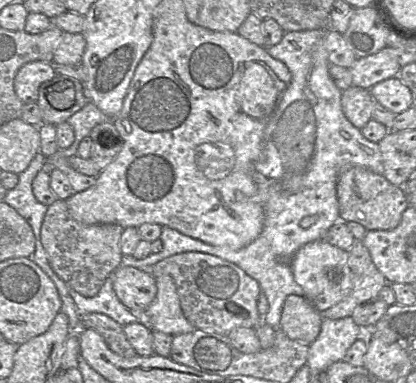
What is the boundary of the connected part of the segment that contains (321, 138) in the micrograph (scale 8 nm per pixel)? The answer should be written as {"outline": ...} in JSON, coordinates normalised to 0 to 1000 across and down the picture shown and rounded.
{"outline":[[[736,78],[683,84],[678,104],[651,123],[639,123],[644,141],[680,162],[700,191],[700,211],[678,245],[644,324],[635,339],[630,394],[611,428],[611,473],[620,491],[623,530],[635,548],[635,585],[625,614],[594,642],[558,653],[548,645],[524,645],[490,634],[476,624],[442,614],[430,603],[394,590],[385,624],[392,653],[361,663],[346,676],[298,668],[293,692],[327,700],[370,695],[413,666],[440,658],[483,658],[514,666],[579,700],[625,744],[642,775],[647,807],[630,825],[632,841],[671,856],[683,786],[692,770],[731,773],[731,760],[704,721],[692,689],[675,689],[668,671],[704,671],[733,637],[774,624],[788,598],[815,574],[815,540],[808,483],[815,460],[849,433],[868,433],[897,452],[918,457],[918,405],[909,373],[882,366],[868,337],[849,329],[825,295],[820,277],[822,238],[803,219],[791,196],[791,154],[781,125],[784,78]]]}

